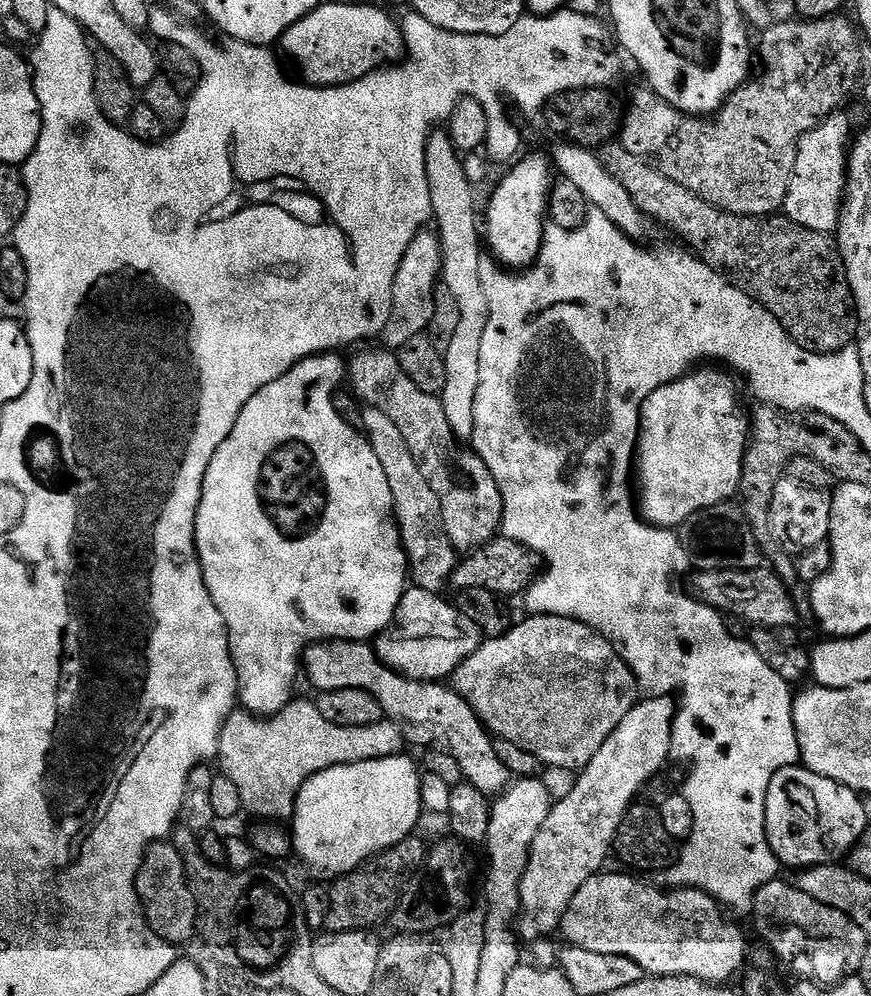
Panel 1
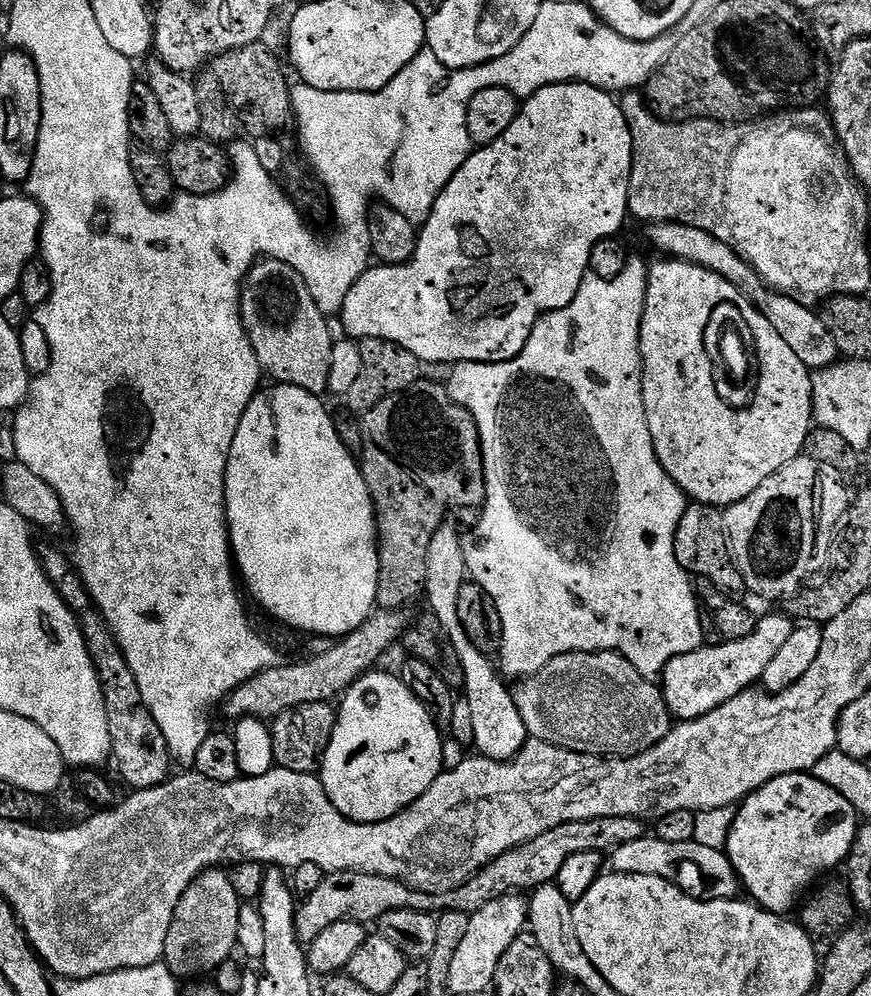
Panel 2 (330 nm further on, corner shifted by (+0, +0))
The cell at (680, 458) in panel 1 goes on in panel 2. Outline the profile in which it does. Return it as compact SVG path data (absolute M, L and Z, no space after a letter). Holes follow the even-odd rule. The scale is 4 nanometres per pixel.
M660 258L648 270L648 289L646 290L646 302L642 314L642 326L640 327L640 360L644 363L644 377L642 378L642 398L646 406L646 426L650 426L650 438L654 442L654 454L658 454L658 462L662 462L662 470L674 478L674 482L684 491L689 501L697 504L708 504L711 508L727 510L732 504L742 502L742 498L750 498L770 474L778 474L786 462L794 462L804 452L804 443L809 432L814 427L812 415L812 378L813 373L786 346L782 334L766 322L763 314L756 309L755 304L748 299L726 278L706 270L702 266L692 264L688 260L675 258ZM723 320L733 320L741 328L740 340L732 340L736 332L732 328L716 328Z

